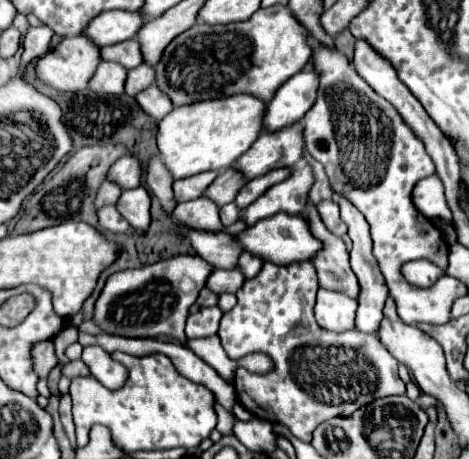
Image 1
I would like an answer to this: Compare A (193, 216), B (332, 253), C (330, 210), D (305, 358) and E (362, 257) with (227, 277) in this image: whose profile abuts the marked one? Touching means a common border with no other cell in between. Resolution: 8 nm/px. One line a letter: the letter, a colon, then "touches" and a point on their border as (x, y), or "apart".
A: apart
B: apart
C: apart
D: touches (240, 287)
E: apart

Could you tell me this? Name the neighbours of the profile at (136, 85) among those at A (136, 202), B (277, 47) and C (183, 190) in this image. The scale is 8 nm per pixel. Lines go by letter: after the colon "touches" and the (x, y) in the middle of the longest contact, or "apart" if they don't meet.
A: apart
B: touches (155, 74)
C: apart

